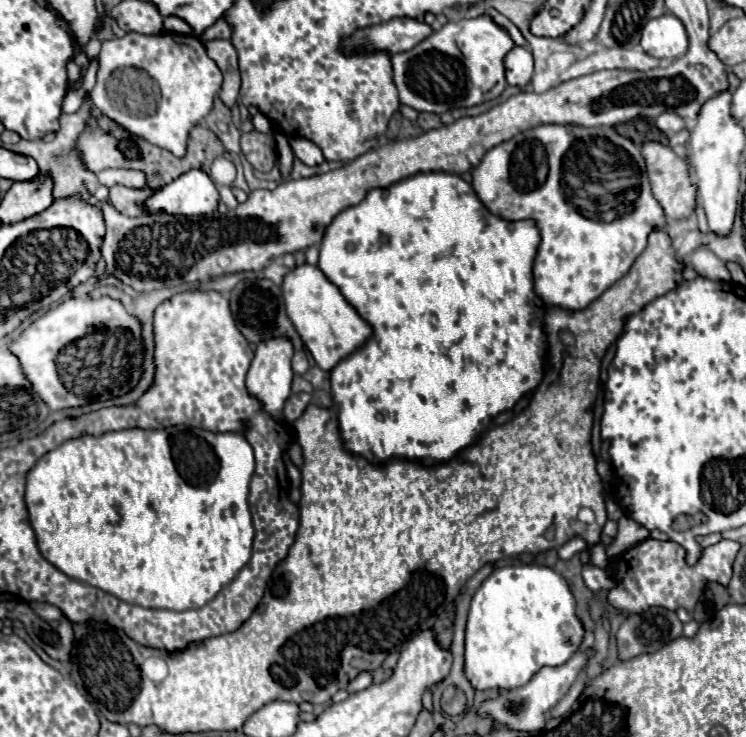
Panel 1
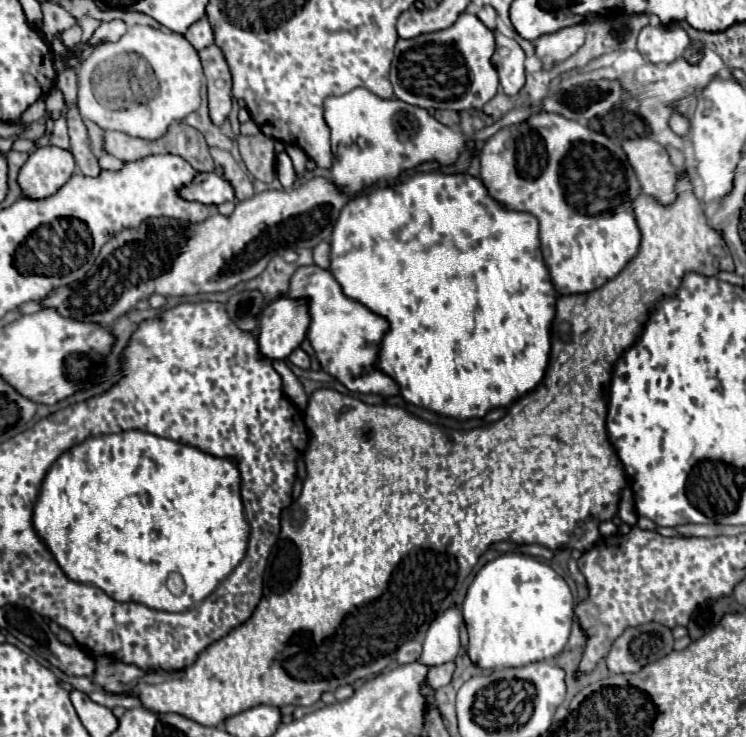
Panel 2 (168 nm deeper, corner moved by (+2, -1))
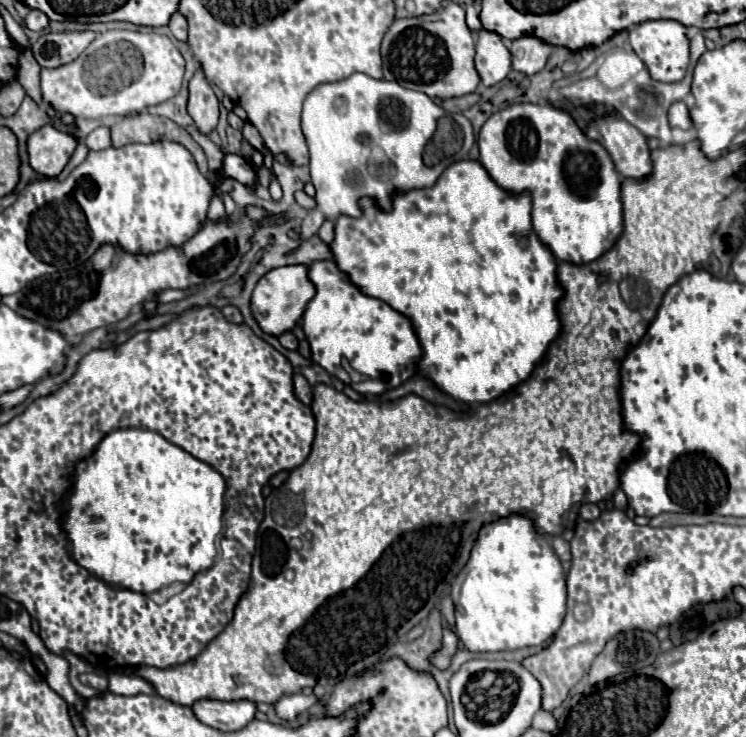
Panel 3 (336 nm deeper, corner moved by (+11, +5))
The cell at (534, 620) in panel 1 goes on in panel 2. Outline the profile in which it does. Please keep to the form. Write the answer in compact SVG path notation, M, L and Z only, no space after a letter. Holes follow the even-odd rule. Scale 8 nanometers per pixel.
M504 554L488 562L470 584L462 616L468 628L468 656L484 670L518 668L556 658L570 636L574 600L562 576L526 554Z

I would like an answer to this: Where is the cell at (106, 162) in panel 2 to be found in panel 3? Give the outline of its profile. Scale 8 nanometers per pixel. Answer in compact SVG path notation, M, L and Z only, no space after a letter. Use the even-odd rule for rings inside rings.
M99 126L95 128L89 136L85 136L85 146L89 150L103 150L103 148L109 148L111 146L111 132L107 126Z

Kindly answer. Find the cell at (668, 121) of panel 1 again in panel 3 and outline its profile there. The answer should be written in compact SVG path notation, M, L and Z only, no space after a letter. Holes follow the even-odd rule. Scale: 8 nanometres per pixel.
M673 102L669 108L669 124L689 130L693 126L693 120L689 120L689 110L685 106L685 102Z

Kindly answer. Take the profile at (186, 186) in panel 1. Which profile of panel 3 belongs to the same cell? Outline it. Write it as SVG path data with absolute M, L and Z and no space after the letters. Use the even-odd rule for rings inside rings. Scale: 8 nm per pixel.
M253 152L253 156L245 158L241 154L227 154L223 160L223 174L227 178L235 178L241 184L245 184L249 190L255 188L257 180L257 168L263 164L263 154Z

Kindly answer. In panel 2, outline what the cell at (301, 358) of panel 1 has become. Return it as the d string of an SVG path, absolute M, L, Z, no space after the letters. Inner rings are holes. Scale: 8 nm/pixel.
M296 348L292 354L290 354L290 358L288 358L294 366L298 366L298 368L310 368L310 358L308 358L308 354L302 350L302 348Z

